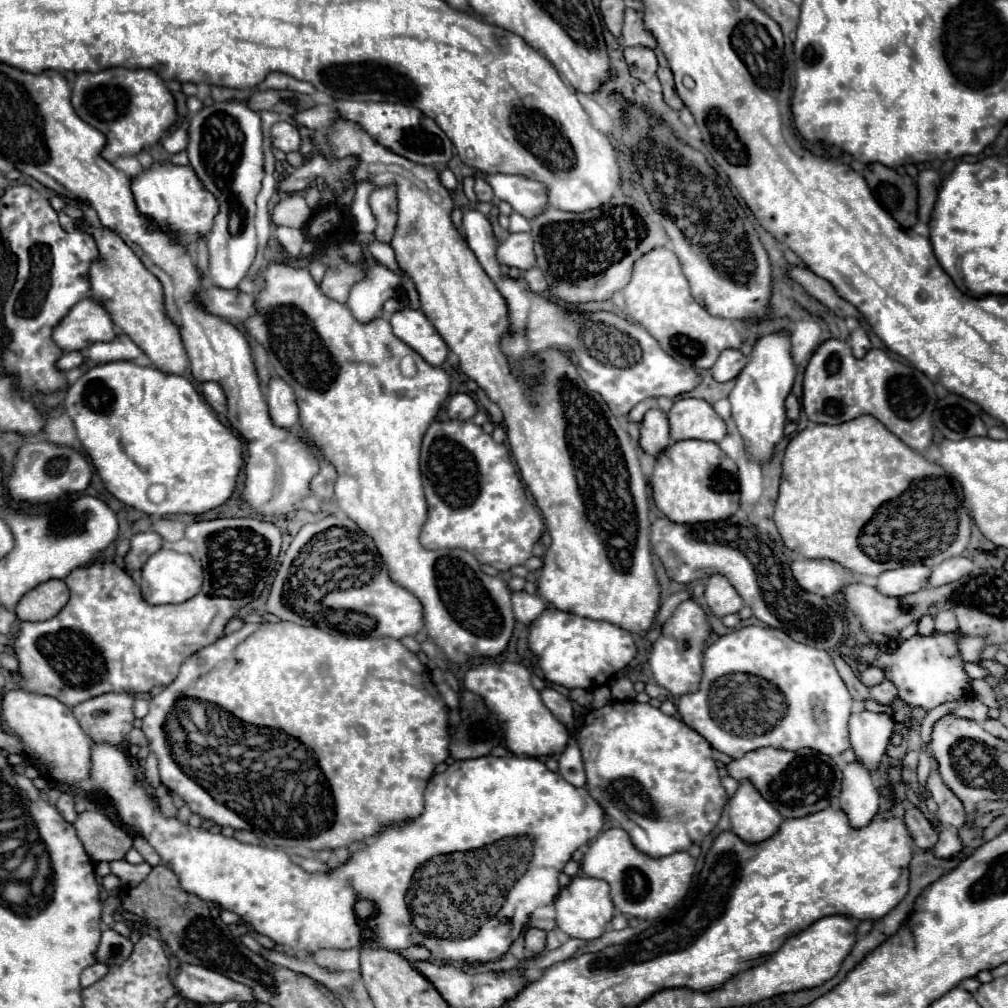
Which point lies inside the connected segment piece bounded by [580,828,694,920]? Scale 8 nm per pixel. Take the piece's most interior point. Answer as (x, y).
(648, 888)

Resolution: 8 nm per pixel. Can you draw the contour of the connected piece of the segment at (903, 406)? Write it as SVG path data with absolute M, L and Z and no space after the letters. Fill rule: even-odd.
M830 338L812 354L804 372L802 408L808 420L816 424L842 424L862 414L872 414L916 452L926 452L932 444L934 426L930 424L930 412L934 404L932 380L914 366L892 360L878 348L872 348L858 360L848 342Z

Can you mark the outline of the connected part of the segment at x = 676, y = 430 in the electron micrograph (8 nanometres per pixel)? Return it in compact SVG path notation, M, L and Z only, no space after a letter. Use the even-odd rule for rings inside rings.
M680 398L668 412L672 440L714 440L720 442L726 436L726 422L716 410L698 398Z

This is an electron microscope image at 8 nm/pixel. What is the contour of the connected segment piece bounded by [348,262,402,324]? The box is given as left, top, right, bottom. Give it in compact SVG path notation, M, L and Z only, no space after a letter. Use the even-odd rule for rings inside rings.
M372 262L366 268L366 280L352 286L348 308L358 322L372 322L374 318L382 316L384 302L390 296L396 296L400 292L400 286L402 278L396 272L388 270L380 262Z

